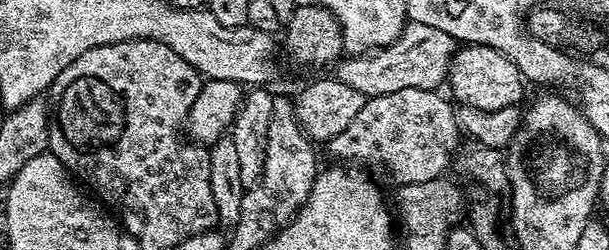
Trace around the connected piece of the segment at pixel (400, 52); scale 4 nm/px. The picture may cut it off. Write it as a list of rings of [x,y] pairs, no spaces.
[[[410,21],[392,44],[375,49],[373,53],[350,55],[339,60],[336,76],[367,98],[404,91],[404,87],[437,90],[438,84],[447,80],[455,52],[456,40],[448,31],[440,31],[440,27],[430,27],[428,23]]]

